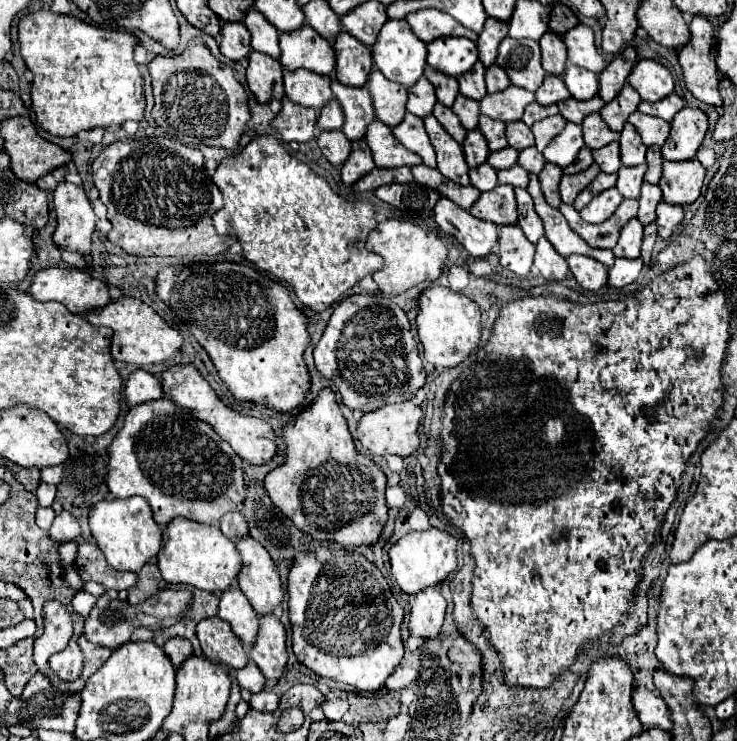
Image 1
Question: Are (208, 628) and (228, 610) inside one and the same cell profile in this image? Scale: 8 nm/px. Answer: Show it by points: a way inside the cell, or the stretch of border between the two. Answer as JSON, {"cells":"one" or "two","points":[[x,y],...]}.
{"cells":"two","points":[[218,616],[231,625],[233,633],[241,639],[246,648]]}

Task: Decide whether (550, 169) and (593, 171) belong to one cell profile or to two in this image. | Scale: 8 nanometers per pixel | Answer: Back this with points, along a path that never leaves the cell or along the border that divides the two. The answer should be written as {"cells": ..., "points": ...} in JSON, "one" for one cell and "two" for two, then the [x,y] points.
{"cells":"two","points":[[562,203],[559,185],[564,174]]}

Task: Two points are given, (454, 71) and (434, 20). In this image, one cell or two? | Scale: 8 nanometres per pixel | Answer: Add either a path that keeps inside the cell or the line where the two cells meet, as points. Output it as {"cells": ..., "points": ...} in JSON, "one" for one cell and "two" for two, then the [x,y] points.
{"cells":"two","points":[[427,44],[436,41],[439,37],[446,36],[466,37],[467,39],[476,42]]}

